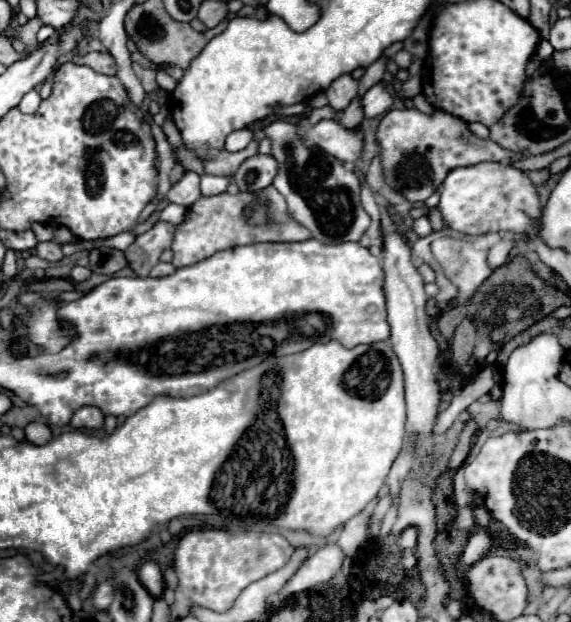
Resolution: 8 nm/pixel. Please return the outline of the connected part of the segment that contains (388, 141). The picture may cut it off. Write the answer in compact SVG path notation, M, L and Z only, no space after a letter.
M415 108L389 110L377 128L377 142L381 150L383 180L387 186L395 188L395 182L403 186L403 196L409 202L425 202L431 194L439 190L445 176L459 166L473 166L481 162L507 162L519 160L521 154L507 152L491 140L477 138L461 118L455 118L443 110L427 116Z

